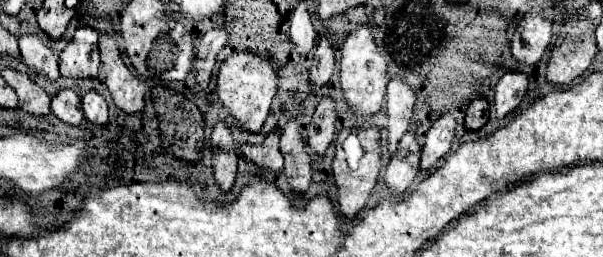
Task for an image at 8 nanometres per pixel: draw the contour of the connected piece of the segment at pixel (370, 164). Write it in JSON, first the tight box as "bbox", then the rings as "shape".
{"bbox":[333,129,381,219],"shape":[[[359,129],[357,131],[357,137],[365,149],[365,155],[361,159],[361,165],[357,171],[351,171],[345,163],[345,157],[343,157],[343,151],[341,151],[341,143],[345,141],[345,137],[349,135],[349,131],[341,131],[339,133],[339,145],[337,145],[337,153],[335,153],[335,161],[333,161],[333,179],[335,179],[335,185],[337,185],[337,203],[339,203],[339,209],[341,209],[341,215],[347,217],[347,219],[355,219],[357,213],[365,207],[367,203],[367,197],[371,195],[373,187],[375,187],[375,179],[377,179],[377,173],[381,169],[381,143],[379,143],[379,131],[377,129]]]}

